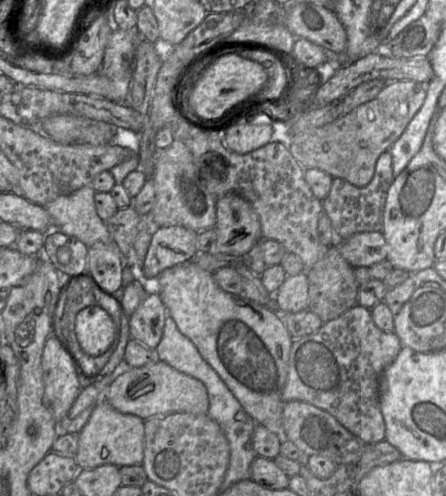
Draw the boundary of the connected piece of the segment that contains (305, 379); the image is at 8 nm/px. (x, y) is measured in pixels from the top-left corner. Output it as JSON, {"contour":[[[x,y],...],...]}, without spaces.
{"contour":[[[354,305],[337,318],[325,322],[315,333],[293,340],[282,401],[310,403],[332,414],[340,424],[367,444],[380,442],[385,439],[386,432],[380,404],[380,378],[402,347],[394,331],[384,332],[375,324],[370,308]]]}

